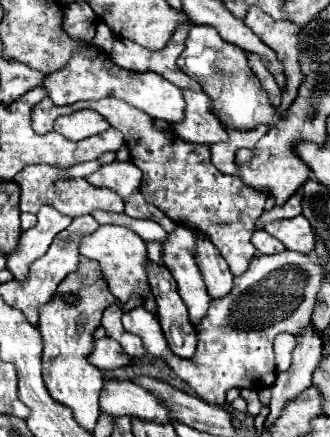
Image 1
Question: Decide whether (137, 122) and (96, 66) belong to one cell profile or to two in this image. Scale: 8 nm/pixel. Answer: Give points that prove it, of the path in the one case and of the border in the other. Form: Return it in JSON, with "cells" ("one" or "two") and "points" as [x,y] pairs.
{"cells":"two","points":[[58,106],[114,97],[118,100],[123,100],[127,105],[131,105],[131,107],[145,112],[147,117],[152,117],[153,119]]}

